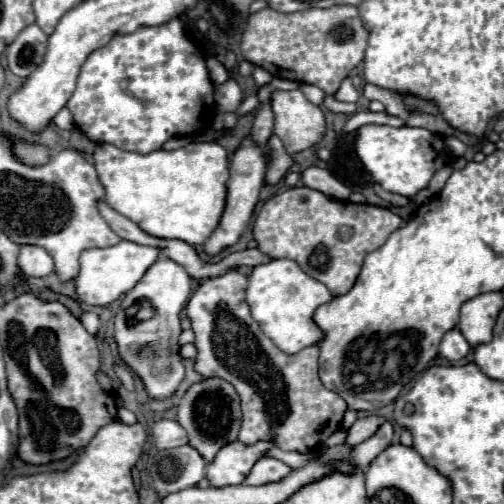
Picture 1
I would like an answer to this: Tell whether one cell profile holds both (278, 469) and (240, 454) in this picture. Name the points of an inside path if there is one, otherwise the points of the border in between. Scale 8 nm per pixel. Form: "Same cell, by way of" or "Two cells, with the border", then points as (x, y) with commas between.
Two cells, with the border (244, 483), (244, 481), (247, 479), (247, 476), (249, 475), (249, 472), (251, 472), (253, 466), (257, 463), (257, 460), (265, 456)

